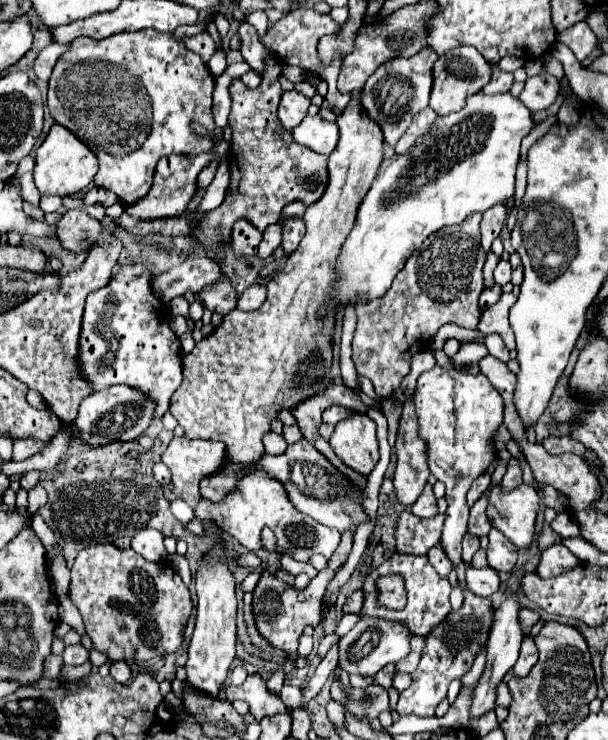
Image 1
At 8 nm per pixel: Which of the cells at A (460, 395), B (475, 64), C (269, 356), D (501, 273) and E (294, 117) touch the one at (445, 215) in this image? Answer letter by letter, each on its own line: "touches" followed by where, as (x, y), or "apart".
A: apart
B: touches (463, 105)
C: touches (348, 236)
D: apart
E: apart

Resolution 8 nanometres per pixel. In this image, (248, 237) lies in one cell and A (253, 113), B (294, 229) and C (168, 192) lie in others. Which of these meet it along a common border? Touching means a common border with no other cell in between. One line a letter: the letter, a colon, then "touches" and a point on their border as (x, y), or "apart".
A: touches (248, 221)
B: apart
C: apart

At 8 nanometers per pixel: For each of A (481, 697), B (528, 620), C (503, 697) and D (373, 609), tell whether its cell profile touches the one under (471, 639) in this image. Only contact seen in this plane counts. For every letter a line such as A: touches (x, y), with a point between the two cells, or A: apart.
A: touches (490, 627)
B: apart
C: apart
D: touches (439, 623)

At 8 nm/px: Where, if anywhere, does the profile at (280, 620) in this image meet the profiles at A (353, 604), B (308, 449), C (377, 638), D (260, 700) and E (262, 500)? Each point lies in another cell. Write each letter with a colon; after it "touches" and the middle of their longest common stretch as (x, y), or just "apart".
A: apart
B: touches (348, 531)
C: apart
D: apart
E: touches (337, 547)

